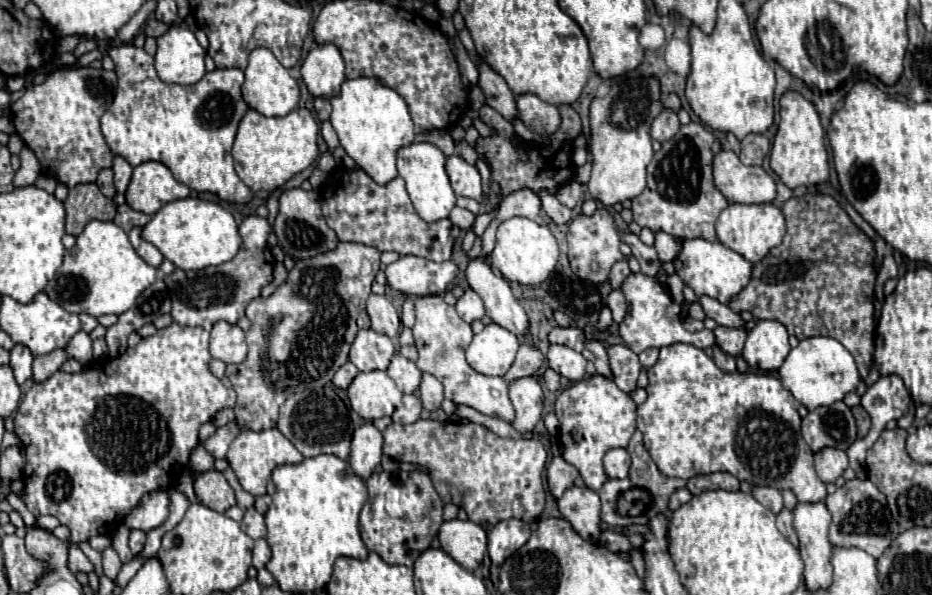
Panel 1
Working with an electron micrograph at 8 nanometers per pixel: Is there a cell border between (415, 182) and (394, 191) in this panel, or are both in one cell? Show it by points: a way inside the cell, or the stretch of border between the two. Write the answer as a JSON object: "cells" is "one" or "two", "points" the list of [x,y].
{"cells":"two","points":[[398,176],[404,179],[407,192],[409,192],[415,210],[417,210],[418,215],[424,221],[434,222],[448,218]]}

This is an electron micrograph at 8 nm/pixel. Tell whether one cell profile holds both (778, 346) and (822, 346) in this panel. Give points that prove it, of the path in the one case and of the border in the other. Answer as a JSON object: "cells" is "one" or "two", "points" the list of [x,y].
{"cells":"two","points":[[776,373],[779,372],[782,363],[786,360],[786,357],[788,356],[788,353],[791,351],[791,349]]}

